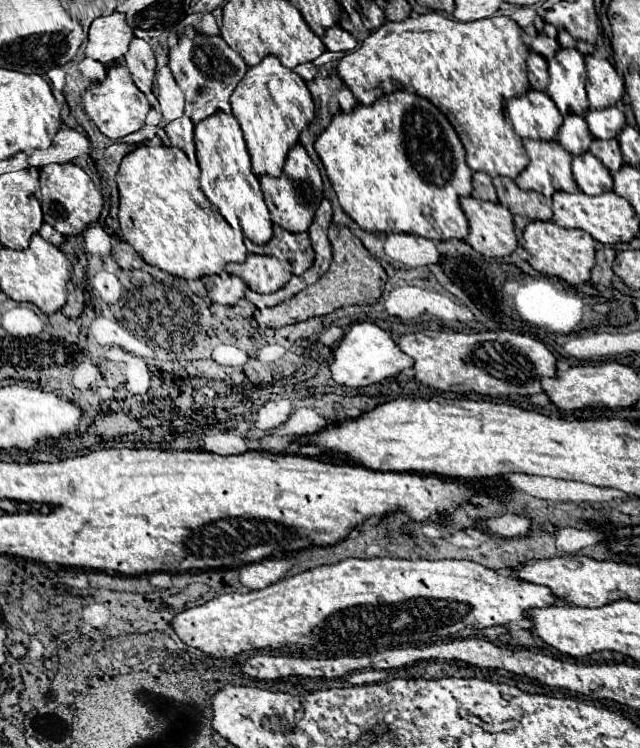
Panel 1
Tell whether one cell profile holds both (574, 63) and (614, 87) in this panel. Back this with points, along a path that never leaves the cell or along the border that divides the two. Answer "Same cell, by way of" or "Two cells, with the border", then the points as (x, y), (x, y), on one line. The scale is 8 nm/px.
Two cells, with the border (584, 56), (587, 71), (585, 88), (587, 91), (587, 98), (589, 101), (589, 110)

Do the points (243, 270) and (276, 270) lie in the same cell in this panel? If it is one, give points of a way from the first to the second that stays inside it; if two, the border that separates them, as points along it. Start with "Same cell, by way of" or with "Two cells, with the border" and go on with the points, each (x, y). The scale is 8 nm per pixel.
Same cell, by way of (267, 260)

